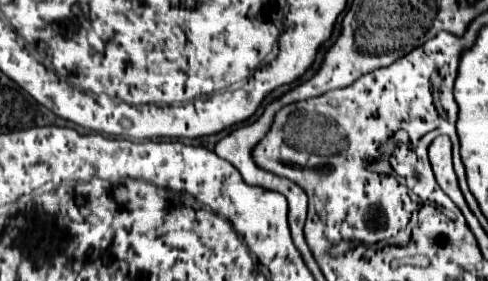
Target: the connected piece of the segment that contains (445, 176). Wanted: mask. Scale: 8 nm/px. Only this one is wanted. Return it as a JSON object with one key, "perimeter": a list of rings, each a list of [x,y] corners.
{"perimeter":[[[446,135],[436,137],[432,141],[428,153],[430,153],[430,163],[432,163],[432,169],[434,169],[434,175],[436,175],[436,181],[438,181],[440,189],[456,203],[456,207],[466,217],[472,215],[472,211],[468,209],[468,205],[466,205],[466,201],[462,197],[454,167],[452,167],[452,145],[450,145],[450,139]]]}

